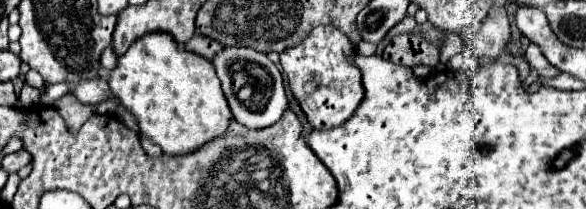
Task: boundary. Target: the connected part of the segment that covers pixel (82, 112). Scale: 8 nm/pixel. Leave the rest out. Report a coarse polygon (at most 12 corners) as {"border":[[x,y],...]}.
{"border":[[74,95],[54,103],[70,133],[94,115],[90,105],[82,105]]}

